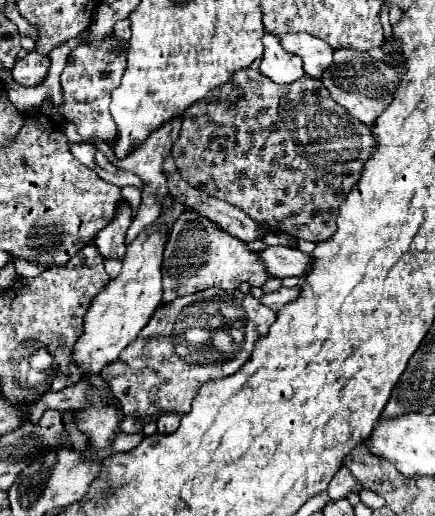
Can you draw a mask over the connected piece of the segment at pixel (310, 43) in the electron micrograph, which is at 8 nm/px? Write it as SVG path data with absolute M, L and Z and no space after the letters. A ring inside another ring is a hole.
M288 33L282 35L280 41L286 51L292 51L304 61L304 71L308 77L322 77L332 63L334 49L310 33Z

